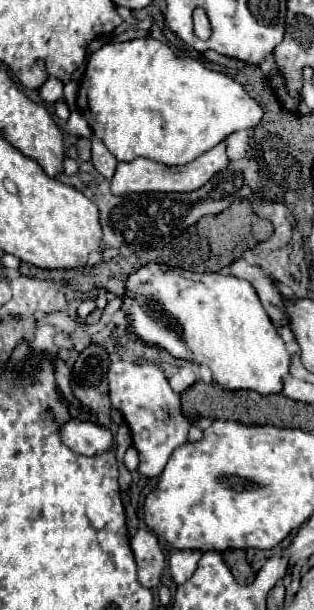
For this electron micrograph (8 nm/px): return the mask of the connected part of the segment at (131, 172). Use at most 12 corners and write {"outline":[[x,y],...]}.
{"outline":[[226,143],[182,167],[138,157],[116,167],[112,193],[196,191],[230,159]]}

